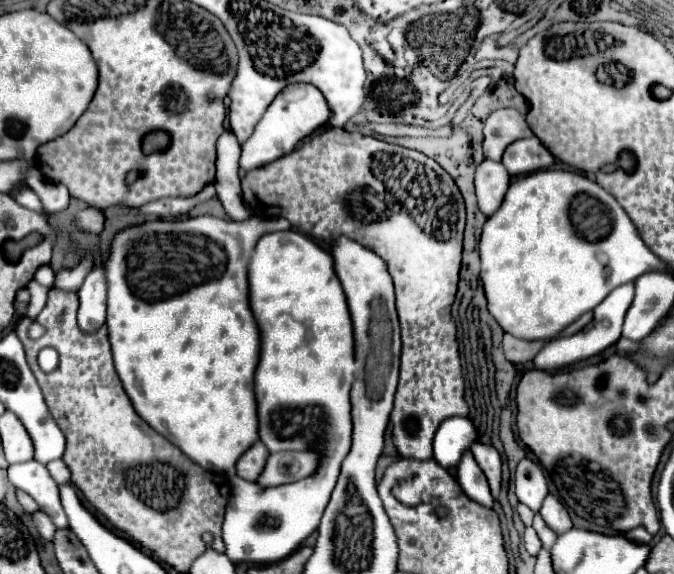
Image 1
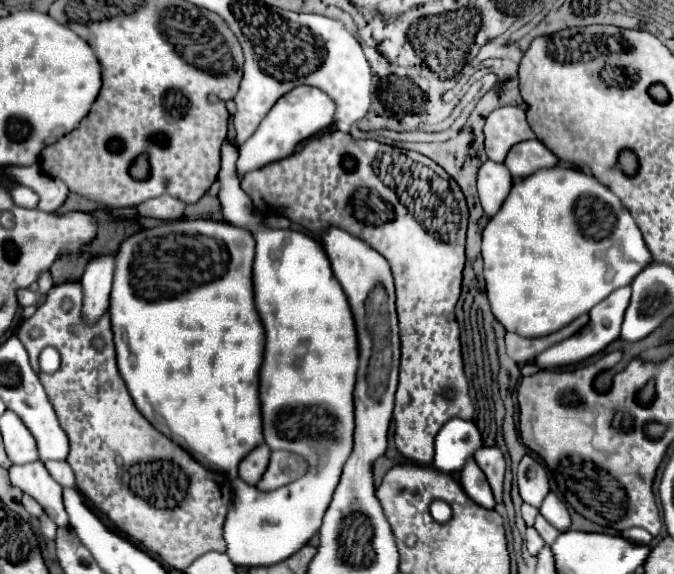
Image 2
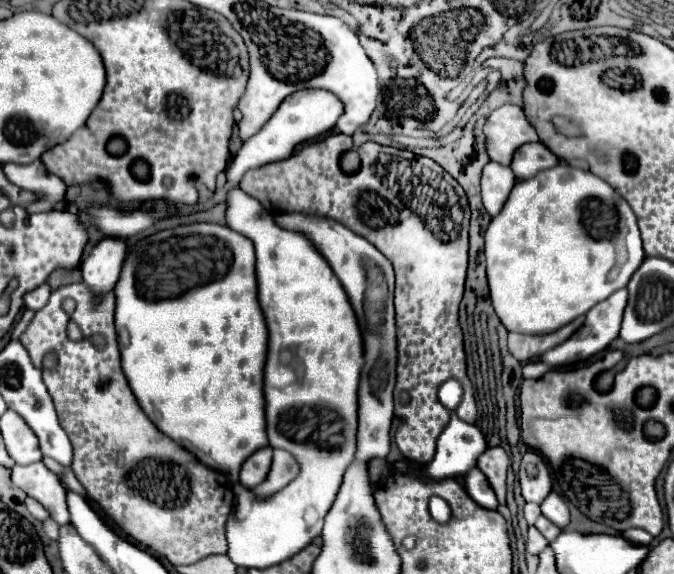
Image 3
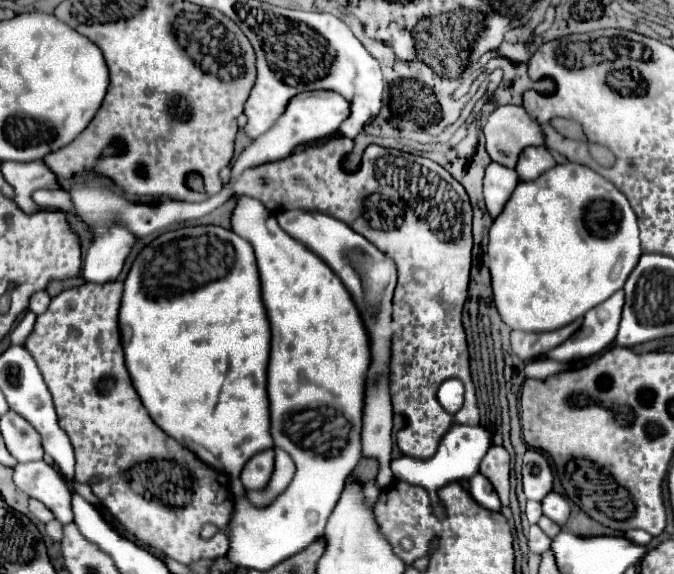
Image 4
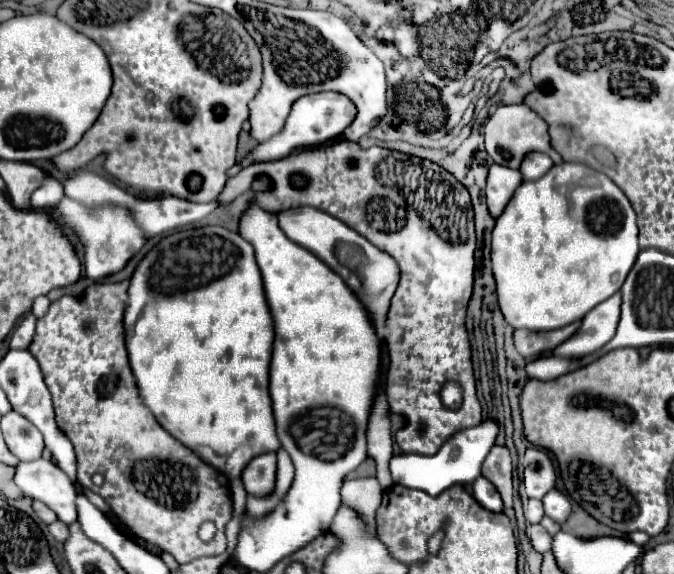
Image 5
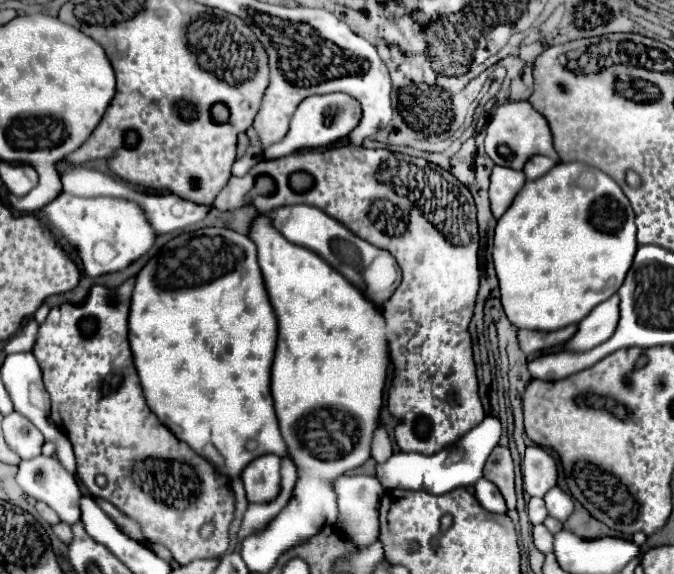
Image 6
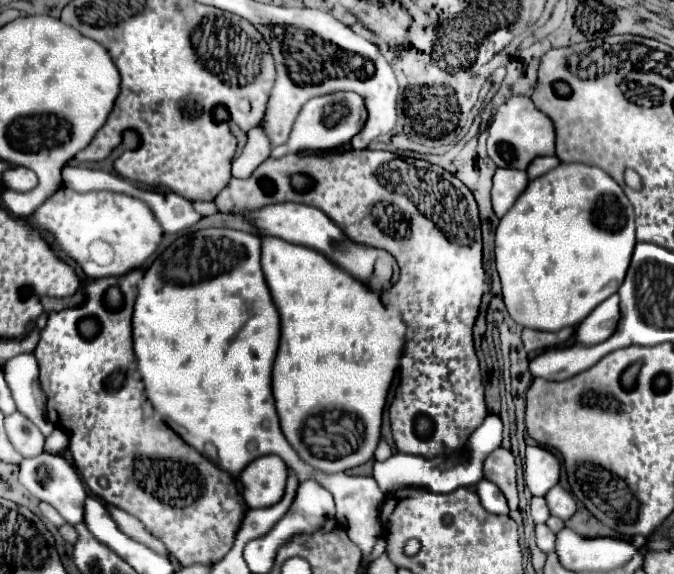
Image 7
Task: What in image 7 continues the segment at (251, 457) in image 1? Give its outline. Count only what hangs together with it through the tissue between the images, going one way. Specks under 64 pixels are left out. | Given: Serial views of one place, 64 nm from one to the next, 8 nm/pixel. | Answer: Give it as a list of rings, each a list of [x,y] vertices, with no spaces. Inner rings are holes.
[[[260,456],[244,468],[240,482],[248,508],[264,508],[276,504],[284,494],[286,464],[278,456]]]

